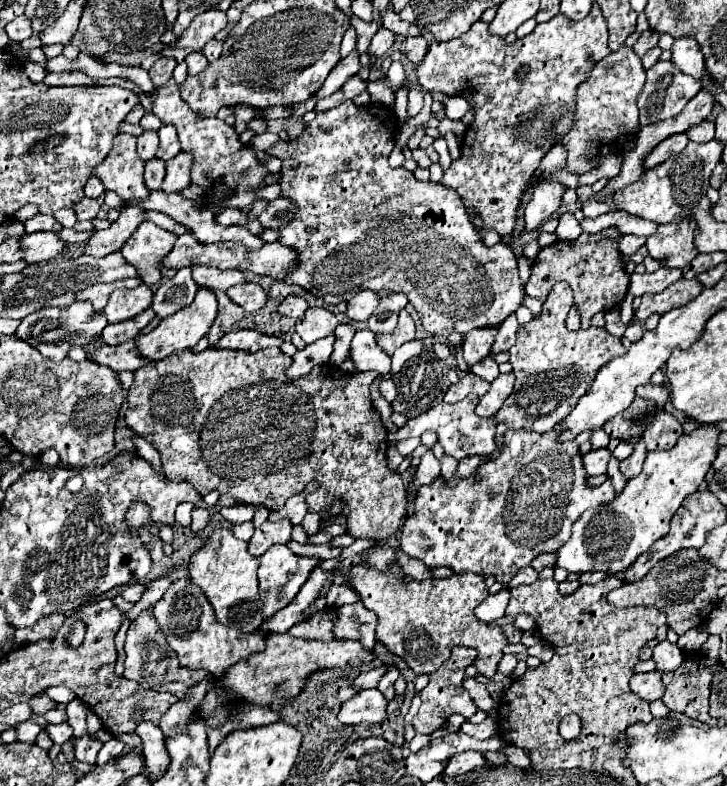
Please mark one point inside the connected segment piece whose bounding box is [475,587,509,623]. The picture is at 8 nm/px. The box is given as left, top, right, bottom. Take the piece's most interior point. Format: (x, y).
(493, 608)

